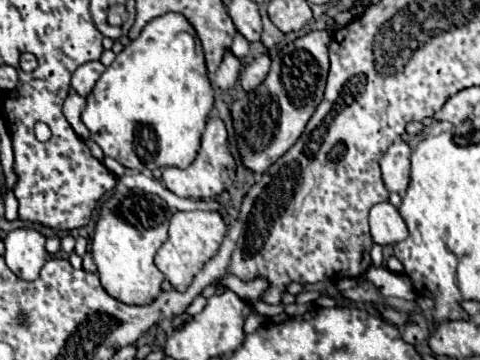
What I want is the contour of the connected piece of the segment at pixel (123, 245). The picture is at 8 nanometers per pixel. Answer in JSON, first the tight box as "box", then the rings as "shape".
{"box":[91,183,171,305],"shape":[[[121,183],[115,187],[113,195],[101,207],[101,217],[91,239],[91,255],[99,269],[101,285],[109,295],[129,305],[145,305],[161,293],[165,277],[155,267],[153,257],[167,241],[169,219],[171,211],[159,195],[143,189],[127,189]]]}

